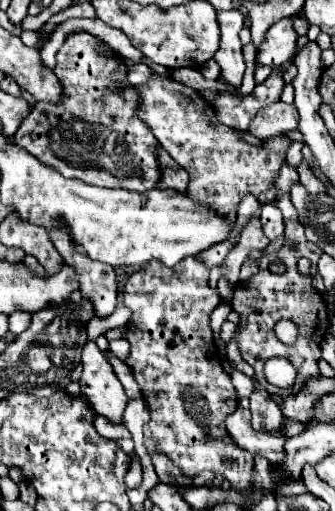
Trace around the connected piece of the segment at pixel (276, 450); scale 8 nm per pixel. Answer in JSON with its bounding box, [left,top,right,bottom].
[224,405,286,463]

